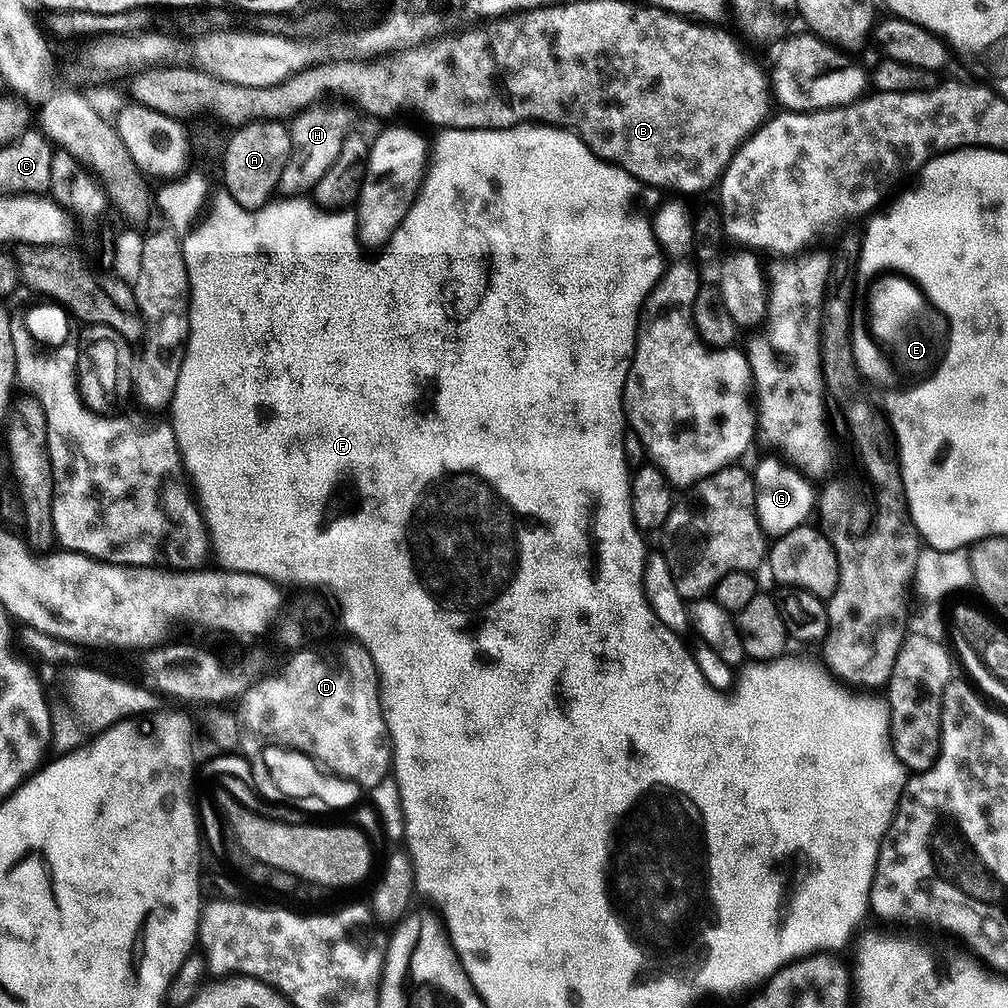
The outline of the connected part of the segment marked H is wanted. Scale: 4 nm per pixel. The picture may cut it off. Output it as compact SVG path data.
M319 102L301 109L291 117L288 133L292 149L290 158L286 158L286 166L282 166L278 189L281 197L298 196L315 189L322 174L326 174L326 170L334 166L334 158L338 158L338 150L342 150L342 142L346 142L346 138L357 127L356 114L358 115L357 109L348 102Z

